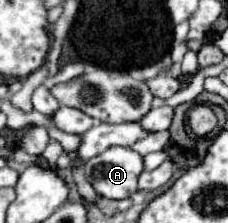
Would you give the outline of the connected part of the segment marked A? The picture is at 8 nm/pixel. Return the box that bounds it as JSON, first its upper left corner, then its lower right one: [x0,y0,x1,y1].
[86,147,144,199]

